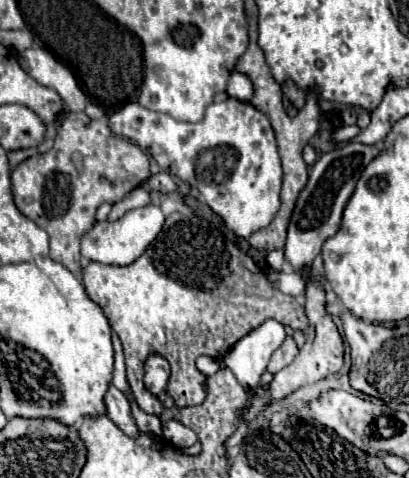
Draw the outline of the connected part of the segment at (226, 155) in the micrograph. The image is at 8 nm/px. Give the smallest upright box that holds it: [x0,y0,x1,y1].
[110,97,282,239]

